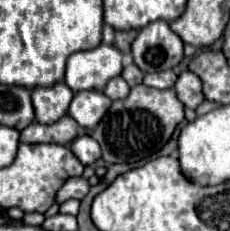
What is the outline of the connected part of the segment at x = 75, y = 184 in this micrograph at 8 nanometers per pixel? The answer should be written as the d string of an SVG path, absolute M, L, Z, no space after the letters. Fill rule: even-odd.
M76 176L76 178L68 178L68 182L64 182L64 186L58 190L56 194L56 200L58 202L64 202L68 198L76 198L76 200L82 200L86 194L88 194L90 186L88 186L88 180L82 178L82 176Z

